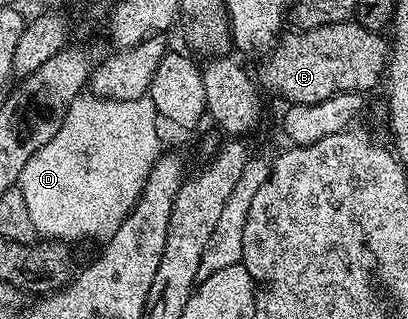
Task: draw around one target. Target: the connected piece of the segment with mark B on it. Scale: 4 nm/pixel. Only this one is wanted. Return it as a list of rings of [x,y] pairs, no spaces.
[[[351,20],[340,24],[328,24],[320,28],[294,32],[291,38],[283,37],[269,51],[266,63],[256,73],[257,81],[263,91],[271,90],[279,94],[286,104],[300,105],[318,104],[320,101],[336,97],[340,93],[359,93],[366,90],[379,89],[384,75],[388,70],[392,46],[389,41],[382,39],[383,35],[376,30],[370,30],[361,21]]]

